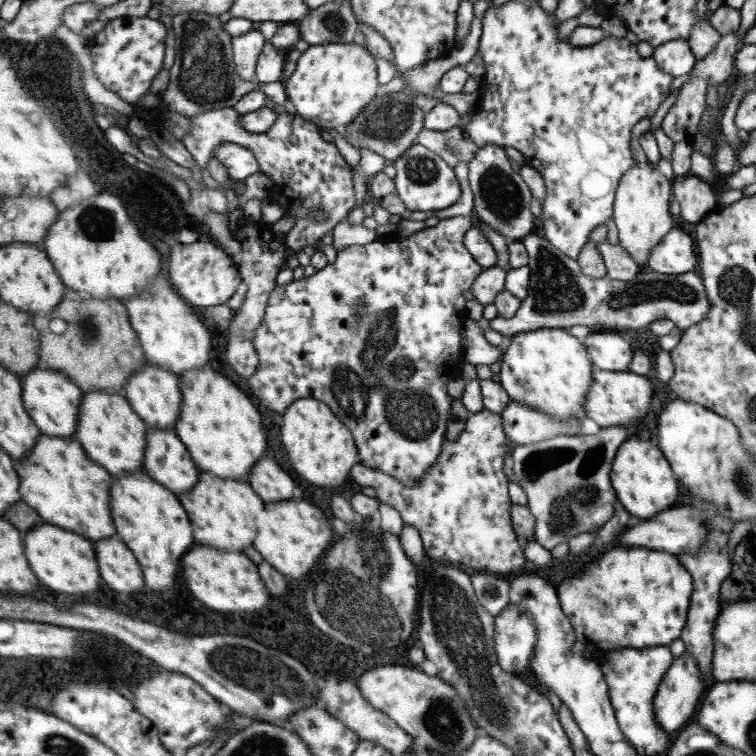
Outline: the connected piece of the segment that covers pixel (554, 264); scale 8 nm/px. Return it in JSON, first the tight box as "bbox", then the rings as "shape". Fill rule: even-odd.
{"bbox":[487,230,709,336],"shape":[[[534,230],[523,238],[530,254],[532,268],[531,291],[522,301],[513,318],[495,316],[487,327],[503,336],[533,332],[541,328],[565,328],[587,326],[594,332],[639,330],[653,320],[669,319],[681,331],[697,324],[709,312],[709,299],[697,272],[681,275],[659,274],[645,269],[631,280],[611,280],[608,276],[595,279],[583,272],[578,259],[561,252],[541,230]]]}

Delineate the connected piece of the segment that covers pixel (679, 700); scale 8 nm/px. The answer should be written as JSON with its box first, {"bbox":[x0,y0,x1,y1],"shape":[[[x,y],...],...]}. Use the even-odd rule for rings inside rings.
{"bbox":[653,651,711,733],"shape":[[[683,651],[681,655],[673,657],[663,678],[659,680],[657,692],[653,696],[653,719],[655,719],[657,727],[667,733],[683,728],[687,724],[687,720],[693,716],[697,704],[702,700],[711,683],[711,680],[701,677],[701,671],[697,669],[697,661],[693,660],[689,653]]]}

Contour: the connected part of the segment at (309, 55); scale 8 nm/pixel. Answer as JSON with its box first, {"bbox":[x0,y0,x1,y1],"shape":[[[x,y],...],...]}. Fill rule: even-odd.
{"bbox":[283,44,379,130],"shape":[[[359,44],[310,45],[297,61],[293,76],[283,84],[285,94],[299,114],[319,127],[342,130],[358,118],[379,93],[376,57]]]}

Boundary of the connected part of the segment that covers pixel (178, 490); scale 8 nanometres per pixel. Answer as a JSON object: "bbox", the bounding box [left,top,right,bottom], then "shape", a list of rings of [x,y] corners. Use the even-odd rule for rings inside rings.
{"bbox":[145,429,201,498],"shape":[[[149,429],[148,451],[145,452],[145,471],[155,480],[161,482],[165,488],[176,493],[179,498],[185,492],[193,490],[201,482],[197,464],[193,462],[192,453],[187,448],[188,445],[183,444],[183,442],[175,431]]]}

